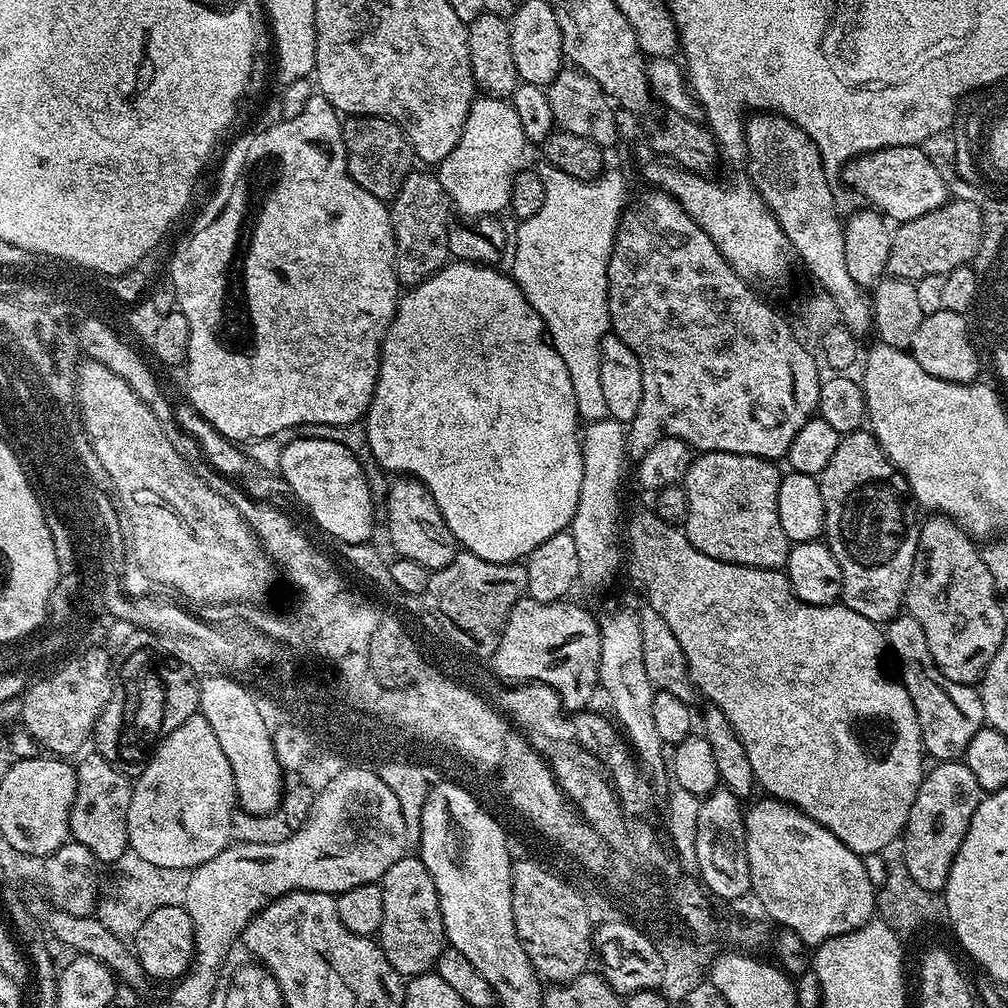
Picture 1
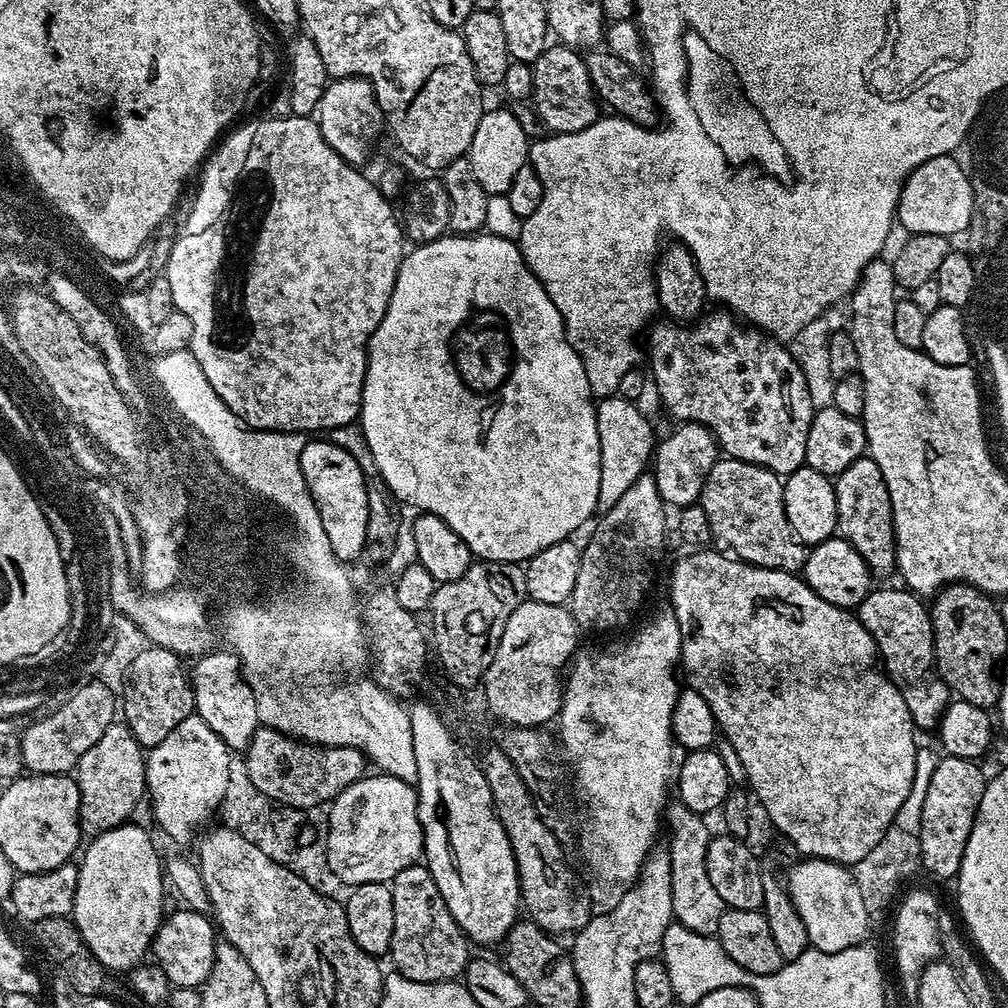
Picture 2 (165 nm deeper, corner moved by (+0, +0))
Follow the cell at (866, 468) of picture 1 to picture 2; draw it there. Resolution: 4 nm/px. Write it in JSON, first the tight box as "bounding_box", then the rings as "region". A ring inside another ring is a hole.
{"bounding_box":[835,454,896,577],"region":[[[865,454],[860,456],[842,474],[835,477],[836,489],[836,526],[839,535],[868,563],[868,571],[877,577],[890,573],[896,566],[896,535],[894,518],[890,506],[890,494],[882,478],[882,470]]]}

